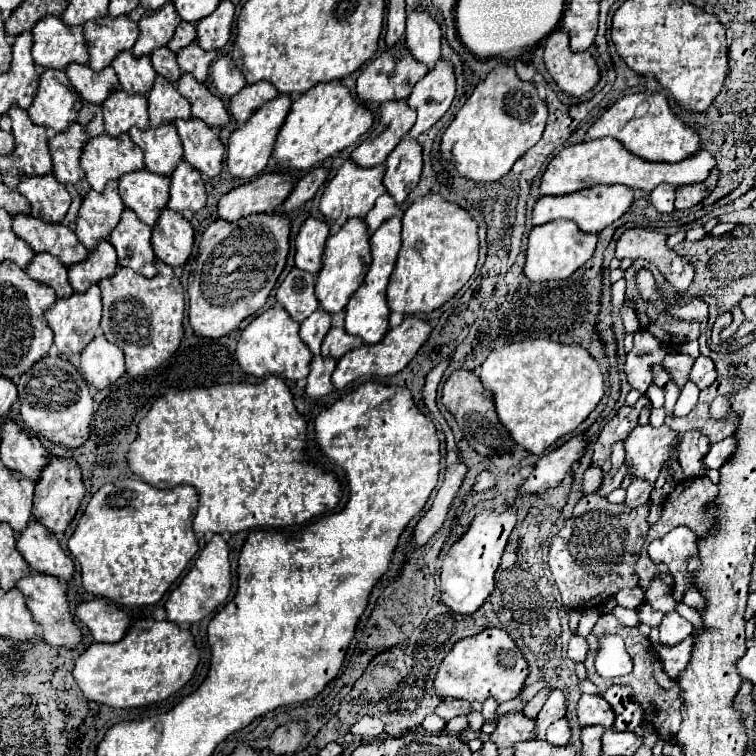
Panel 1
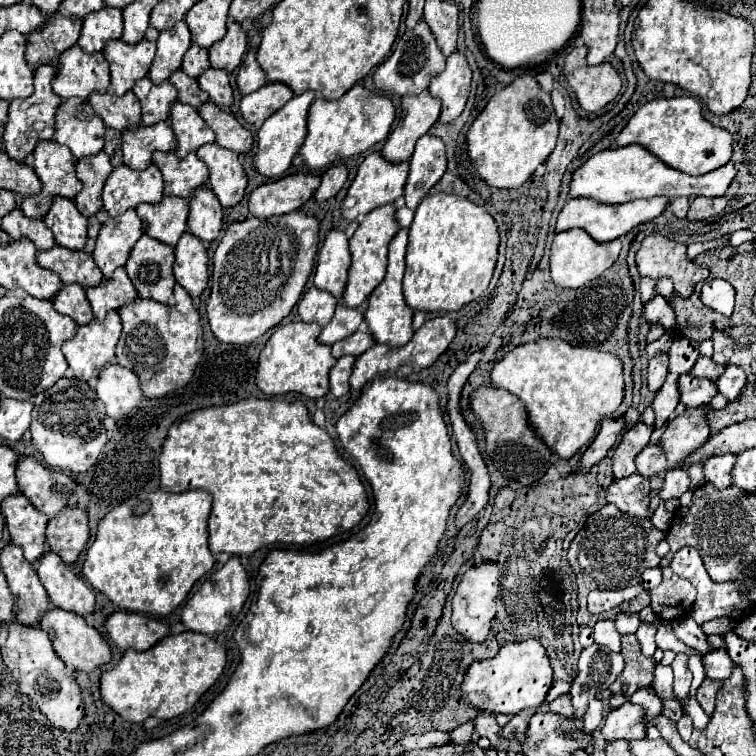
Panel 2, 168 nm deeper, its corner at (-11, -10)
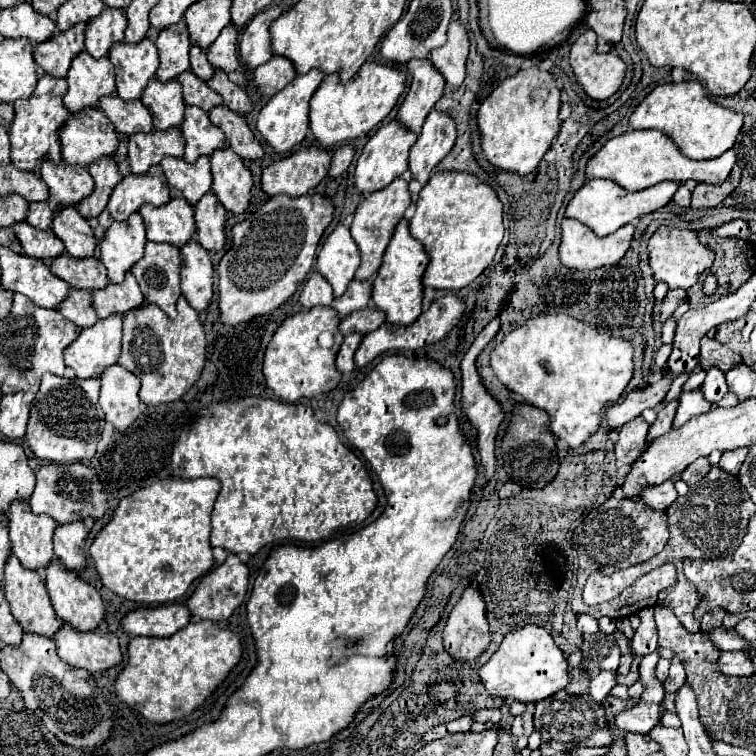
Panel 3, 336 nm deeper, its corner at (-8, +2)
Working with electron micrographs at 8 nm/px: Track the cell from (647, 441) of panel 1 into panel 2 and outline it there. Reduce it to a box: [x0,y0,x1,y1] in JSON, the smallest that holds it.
[661,408,711,468]

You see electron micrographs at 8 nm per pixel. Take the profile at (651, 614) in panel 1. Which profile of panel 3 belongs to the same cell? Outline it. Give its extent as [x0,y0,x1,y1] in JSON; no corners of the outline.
[706,626,754,650]

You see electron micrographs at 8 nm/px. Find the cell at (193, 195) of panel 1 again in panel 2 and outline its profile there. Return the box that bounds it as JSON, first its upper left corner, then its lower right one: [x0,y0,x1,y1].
[187,186,223,242]

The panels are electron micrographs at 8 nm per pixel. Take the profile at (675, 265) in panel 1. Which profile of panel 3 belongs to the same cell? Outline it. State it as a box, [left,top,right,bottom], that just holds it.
[648,226,714,288]

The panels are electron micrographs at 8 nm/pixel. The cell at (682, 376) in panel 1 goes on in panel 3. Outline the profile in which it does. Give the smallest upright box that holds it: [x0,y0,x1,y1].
[700,338,740,372]

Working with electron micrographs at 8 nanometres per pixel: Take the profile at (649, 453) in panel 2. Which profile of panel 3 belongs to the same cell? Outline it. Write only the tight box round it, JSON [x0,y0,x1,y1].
[648,400,678,442]

